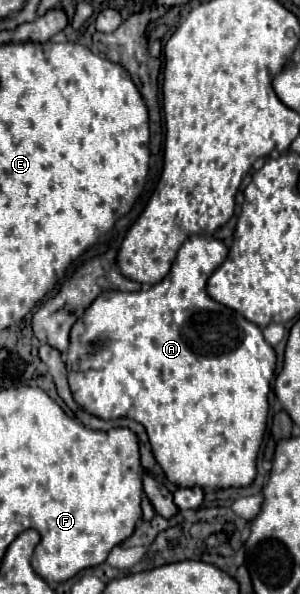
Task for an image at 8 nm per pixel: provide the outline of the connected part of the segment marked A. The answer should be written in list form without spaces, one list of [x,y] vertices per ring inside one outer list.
[[[192,235],[178,249],[178,255],[176,255],[166,279],[152,285],[148,291],[126,291],[126,293],[102,291],[102,295],[96,297],[96,301],[84,311],[84,315],[78,319],[78,323],[74,323],[74,327],[70,331],[70,347],[68,347],[68,355],[66,355],[66,367],[68,367],[68,383],[72,389],[74,401],[80,407],[84,407],[88,413],[92,413],[100,419],[130,417],[130,419],[142,423],[146,427],[148,437],[150,437],[152,453],[154,453],[158,465],[162,467],[166,479],[178,487],[194,487],[194,485],[218,487],[218,489],[220,487],[248,487],[256,477],[256,457],[258,457],[258,451],[260,451],[260,445],[264,439],[264,431],[266,431],[268,391],[270,391],[270,381],[272,381],[274,369],[276,369],[276,351],[272,349],[272,345],[266,343],[262,329],[256,323],[248,321],[246,317],[242,317],[242,321],[240,321],[238,311],[214,301],[206,293],[206,281],[216,271],[216,267],[220,267],[224,263],[226,255],[228,255],[228,249],[220,239],[208,237],[208,235]]]

